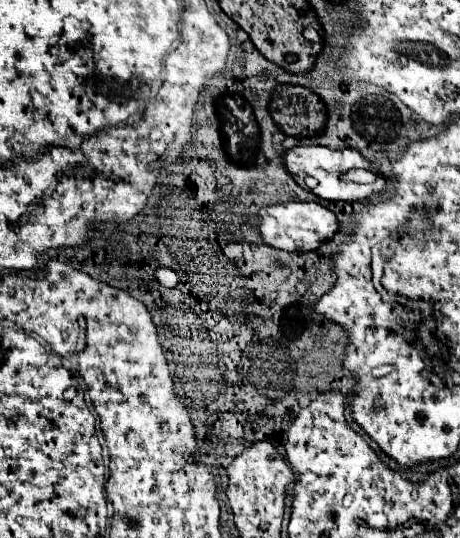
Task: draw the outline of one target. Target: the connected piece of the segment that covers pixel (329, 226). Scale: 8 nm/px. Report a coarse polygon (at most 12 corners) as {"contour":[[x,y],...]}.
{"contour":[[319,203],[267,205],[257,213],[265,245],[315,251],[337,233]]}

